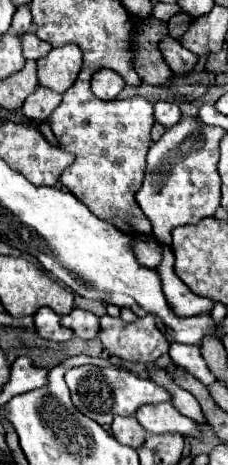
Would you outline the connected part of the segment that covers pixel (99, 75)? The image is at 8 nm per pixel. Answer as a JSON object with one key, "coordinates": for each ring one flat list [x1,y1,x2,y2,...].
{"coordinates":[[107,68,97,70,93,74,93,78,91,78,91,90,101,100,113,100,113,98,117,98,117,94,123,90,123,86,125,86,123,78,117,72,107,70]]}

